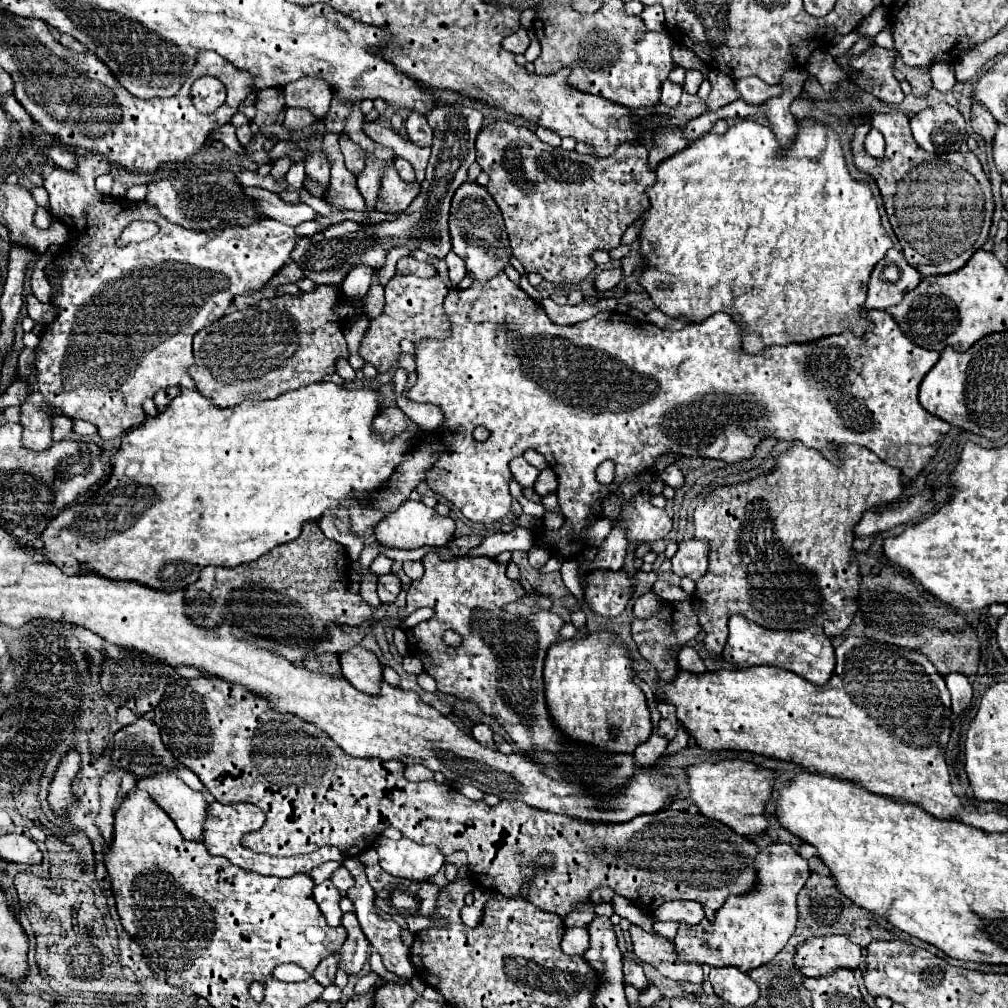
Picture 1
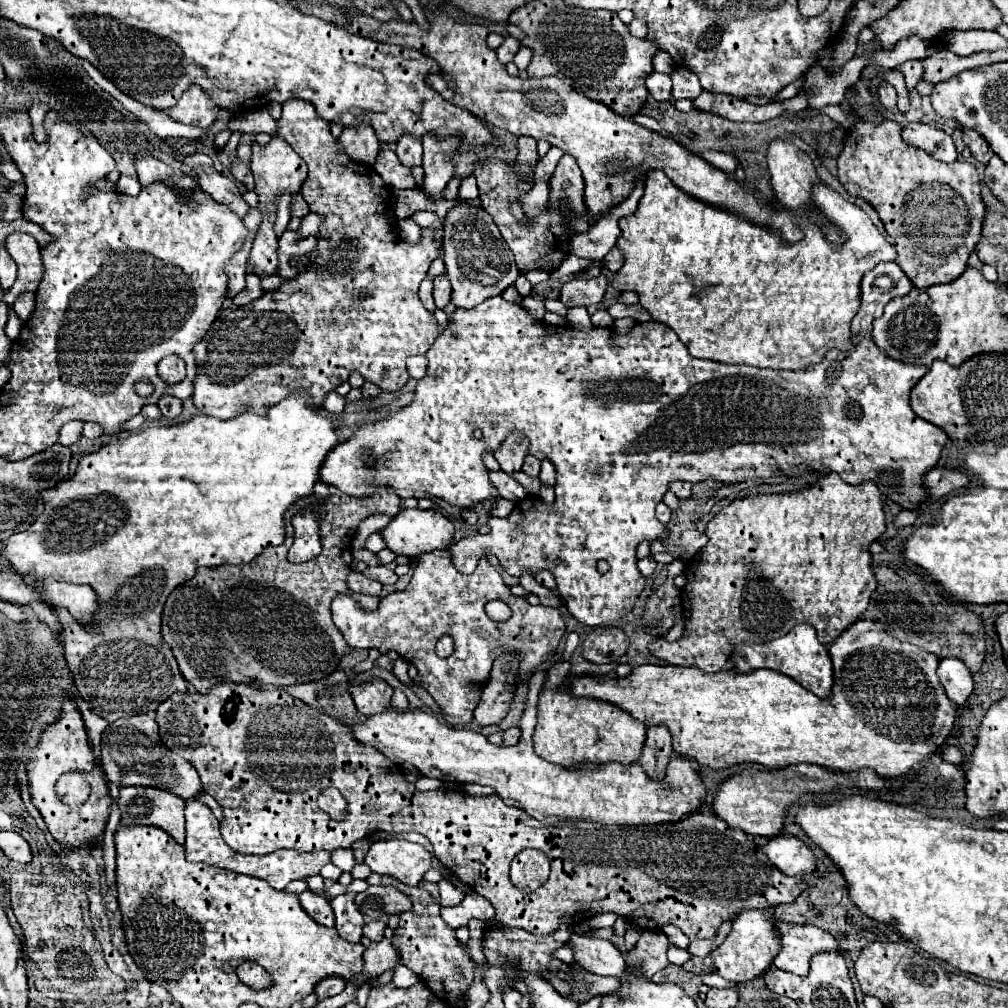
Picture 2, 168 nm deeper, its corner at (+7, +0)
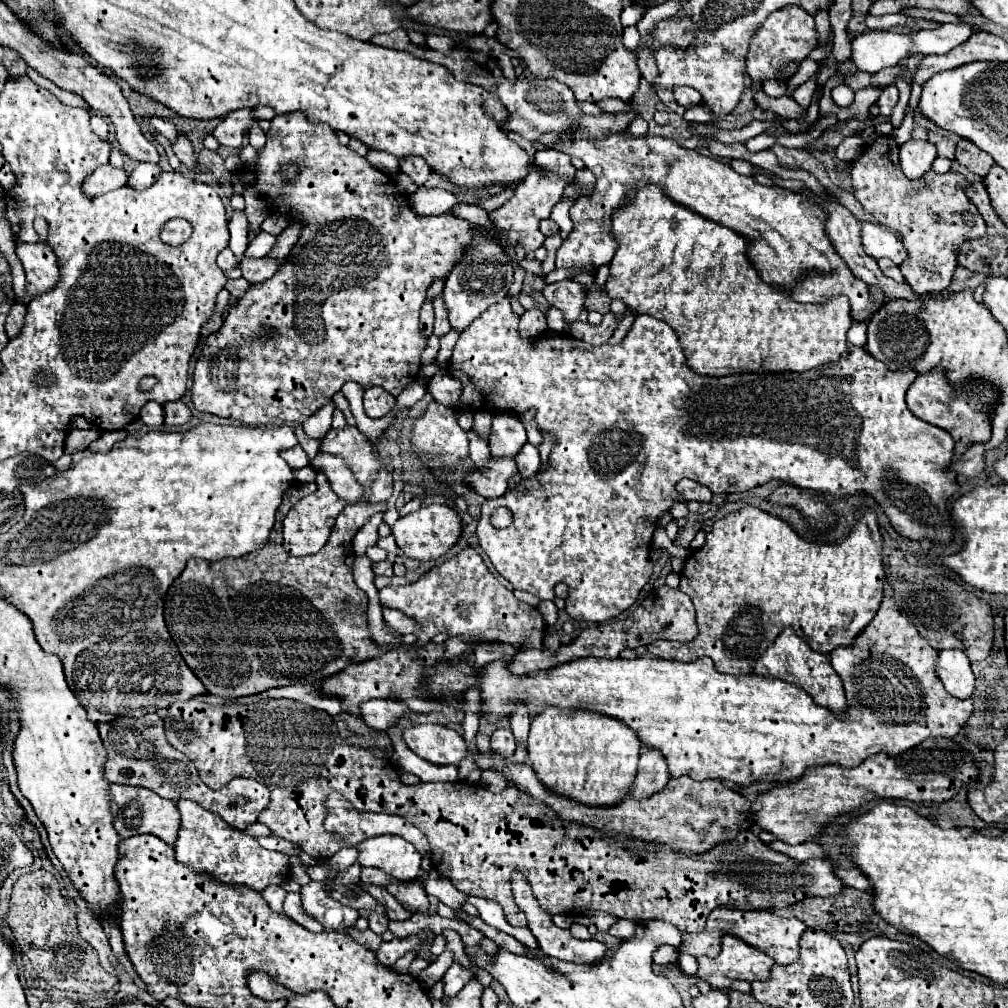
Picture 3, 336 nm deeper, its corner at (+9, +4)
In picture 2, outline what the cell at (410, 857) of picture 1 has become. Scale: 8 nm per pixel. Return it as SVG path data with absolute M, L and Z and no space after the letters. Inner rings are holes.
M376 840L364 862L376 874L388 874L404 884L420 884L432 866L432 854L422 846L406 840Z

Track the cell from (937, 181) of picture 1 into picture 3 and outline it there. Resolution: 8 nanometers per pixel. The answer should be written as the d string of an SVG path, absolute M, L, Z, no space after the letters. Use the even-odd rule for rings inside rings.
M878 136L874 144L862 150L850 170L854 196L880 224L902 236L908 258L900 270L910 288L920 296L938 294L952 282L960 244L972 238L982 238L986 234L986 222L964 192L968 184L964 176L956 172L936 174L930 170L920 180L908 180L896 164L898 144L892 136Z

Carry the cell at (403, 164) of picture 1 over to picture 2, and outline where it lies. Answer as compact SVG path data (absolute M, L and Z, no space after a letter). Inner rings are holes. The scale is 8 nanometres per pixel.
M382 148L378 152L378 158L376 158L376 164L374 164L374 170L382 176L382 180L392 186L392 188L412 188L416 186L414 184L414 178L410 174L410 168L402 166L398 156L394 154L394 150L390 148Z

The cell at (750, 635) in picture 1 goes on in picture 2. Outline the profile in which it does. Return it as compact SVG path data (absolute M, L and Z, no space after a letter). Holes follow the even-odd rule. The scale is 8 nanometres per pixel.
M810 624L794 626L786 636L764 644L738 644L732 652L732 662L738 672L752 672L758 668L770 668L794 678L798 684L814 692L818 698L828 698L832 692L832 660L826 646L816 638L816 630Z

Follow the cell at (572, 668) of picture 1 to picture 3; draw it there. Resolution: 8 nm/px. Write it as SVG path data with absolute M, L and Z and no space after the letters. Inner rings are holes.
M548 708L532 720L528 760L546 790L594 808L616 806L628 796L636 776L640 758L636 738L620 720L586 710L564 714L564 710Z

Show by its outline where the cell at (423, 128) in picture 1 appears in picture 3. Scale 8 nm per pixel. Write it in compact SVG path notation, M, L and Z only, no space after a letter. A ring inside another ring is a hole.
M408 156L408 158L402 158L400 160L400 170L404 174L408 174L412 178L414 184L418 186L424 186L424 182L428 180L430 176L430 166L426 164L426 160L420 160L418 156Z

